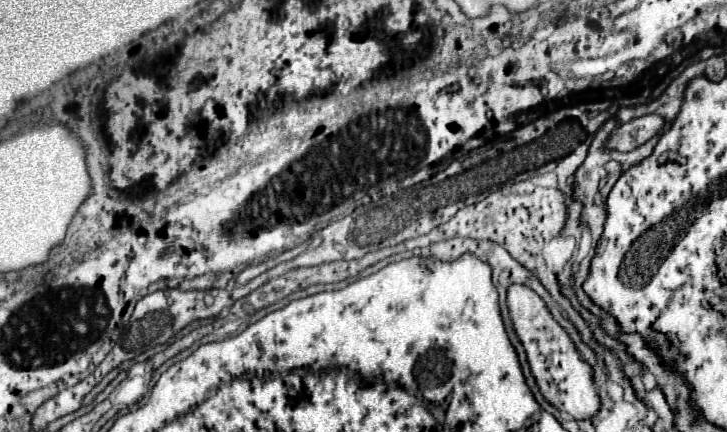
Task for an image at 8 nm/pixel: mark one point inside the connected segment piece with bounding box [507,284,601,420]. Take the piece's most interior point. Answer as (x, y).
(566, 380)

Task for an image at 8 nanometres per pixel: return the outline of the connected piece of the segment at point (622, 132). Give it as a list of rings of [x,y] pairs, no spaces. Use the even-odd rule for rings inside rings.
[[[655,114],[627,122],[613,132],[613,136],[609,138],[609,148],[629,152],[629,150],[645,144],[655,134],[659,134],[663,126],[665,126],[665,120],[661,116],[655,116]]]

